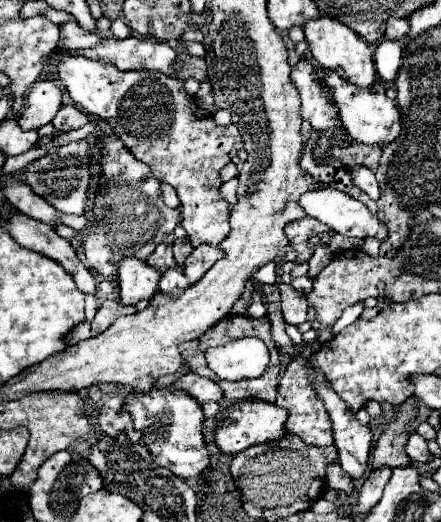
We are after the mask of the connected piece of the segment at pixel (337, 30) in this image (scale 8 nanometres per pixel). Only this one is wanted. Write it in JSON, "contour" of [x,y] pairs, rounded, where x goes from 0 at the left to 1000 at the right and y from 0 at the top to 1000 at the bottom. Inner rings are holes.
{"contour":[[[726,31],[721,38],[694,42],[689,61],[694,61],[694,80],[703,84],[707,107],[726,130],[766,138],[766,146],[776,146],[780,153],[789,153],[807,165],[821,165],[821,169],[848,165],[853,134],[848,134],[848,119],[844,119],[844,96],[834,92],[834,80],[825,73],[807,69],[776,42],[744,34],[744,31]]]}

